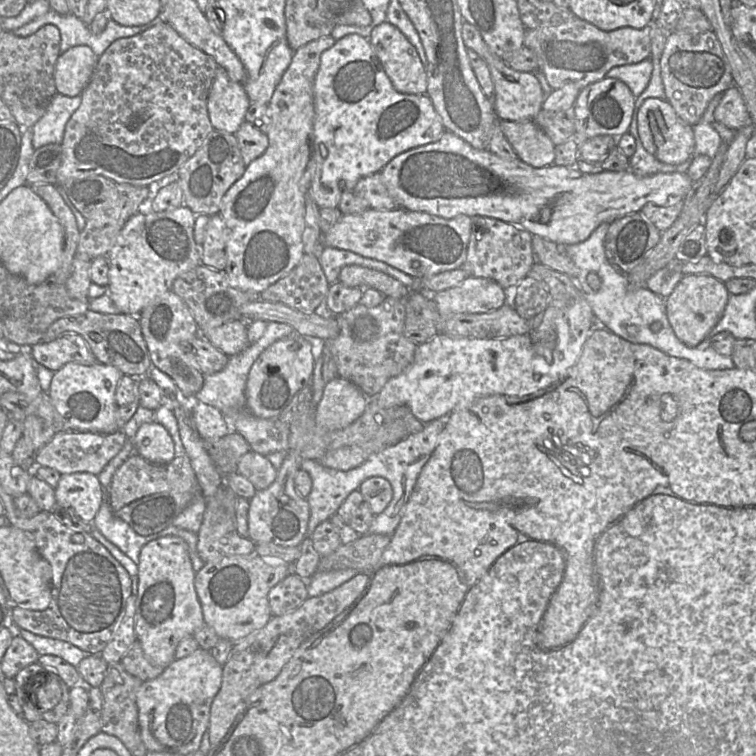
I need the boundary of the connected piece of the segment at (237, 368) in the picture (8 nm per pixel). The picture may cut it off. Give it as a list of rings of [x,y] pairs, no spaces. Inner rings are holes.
[[[264,346],[260,352],[244,353],[230,357],[225,368],[217,373],[205,376],[201,389],[192,397],[194,400],[214,406],[220,410],[235,432],[242,435],[250,445],[252,452],[268,455],[273,452],[286,451],[289,448],[289,426],[277,417],[259,418],[247,410],[245,388],[249,371],[257,358],[268,348]]]

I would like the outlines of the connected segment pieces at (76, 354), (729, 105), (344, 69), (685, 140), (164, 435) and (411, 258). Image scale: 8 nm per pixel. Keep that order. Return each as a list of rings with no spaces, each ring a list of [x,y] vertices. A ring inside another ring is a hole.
[[[78,334],[35,344],[29,347],[29,352],[37,363],[53,372],[70,362],[82,365],[98,363],[87,342]]]
[[[735,85],[723,92],[722,99],[714,111],[714,120],[735,132],[752,124],[744,98]]]
[[[349,34],[324,51],[313,85],[313,173],[307,196],[320,208],[336,208],[344,192],[352,192],[357,182],[379,173],[395,156],[435,142],[446,132],[440,116],[427,95],[396,91],[377,59],[368,39]]]
[[[649,98],[634,110],[629,133],[642,147],[660,162],[679,165],[686,162],[694,153],[694,128],[684,123],[665,98]]]
[[[156,421],[142,424],[132,443],[134,452],[150,463],[167,464],[176,456],[171,435]]]
[[[403,208],[366,209],[341,215],[337,223],[322,234],[319,247],[348,250],[391,265],[414,277],[426,277],[454,270],[463,265],[471,235],[473,217],[458,215],[446,219]]]

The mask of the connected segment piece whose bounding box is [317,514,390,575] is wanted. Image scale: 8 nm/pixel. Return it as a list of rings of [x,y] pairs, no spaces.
[[[337,514],[329,520],[342,544],[331,554],[321,557],[317,572],[354,569],[371,575],[377,569],[377,563],[388,546],[390,537],[371,532],[359,535]]]

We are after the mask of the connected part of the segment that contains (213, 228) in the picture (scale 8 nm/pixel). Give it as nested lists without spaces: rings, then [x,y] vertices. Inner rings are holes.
[[[219,213],[212,215],[200,246],[200,263],[215,270],[224,270],[227,265],[227,239],[228,229],[223,218]]]

